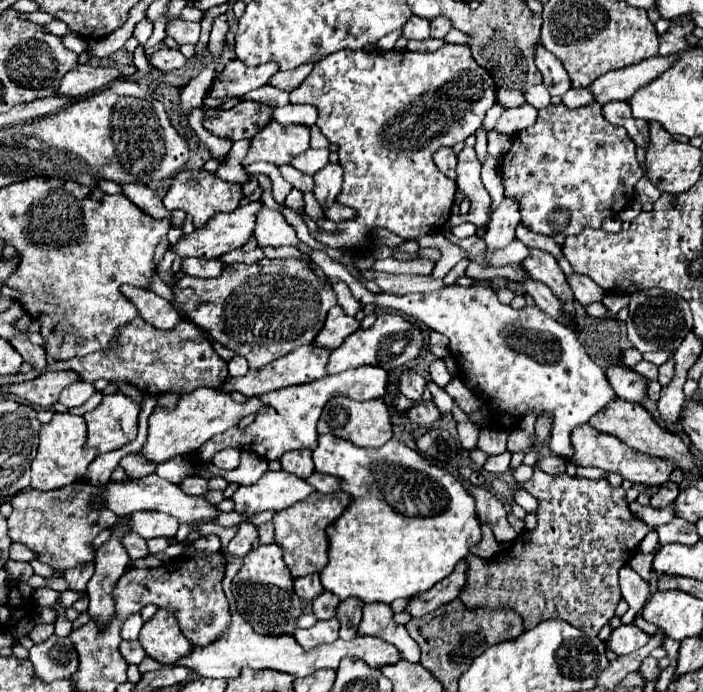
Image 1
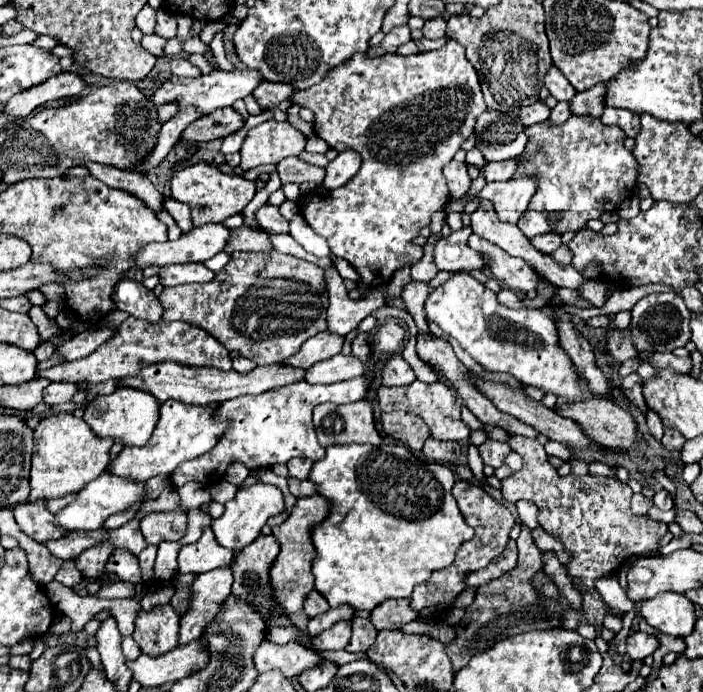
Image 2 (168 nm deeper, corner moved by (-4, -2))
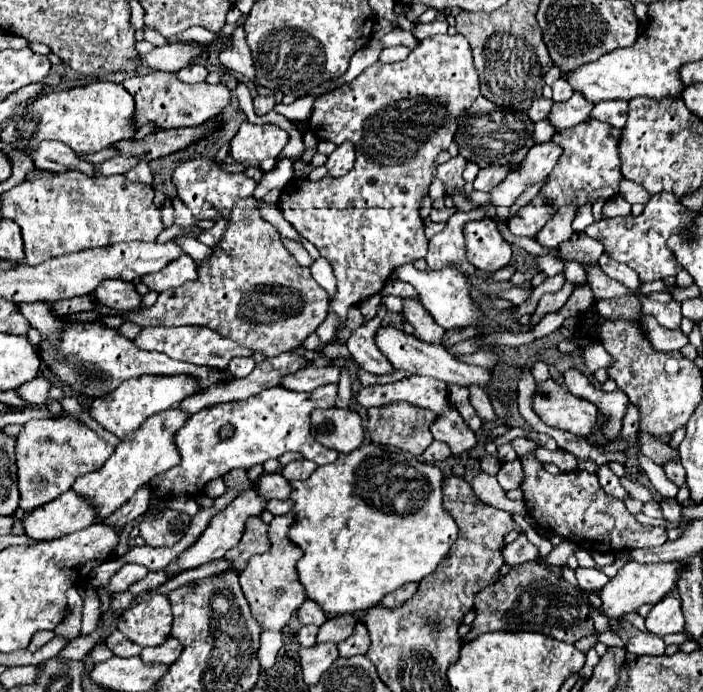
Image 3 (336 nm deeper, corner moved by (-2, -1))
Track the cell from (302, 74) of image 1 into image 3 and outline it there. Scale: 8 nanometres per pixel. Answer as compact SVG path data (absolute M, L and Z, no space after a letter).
M272 94L270 96L256 96L256 100L254 100L254 112L258 116L264 116L272 108L274 108L274 96Z

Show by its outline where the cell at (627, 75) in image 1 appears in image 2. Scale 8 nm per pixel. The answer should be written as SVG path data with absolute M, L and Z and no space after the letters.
M598 83L570 101L574 115L594 115L600 117L604 111L604 97L606 97L606 83Z

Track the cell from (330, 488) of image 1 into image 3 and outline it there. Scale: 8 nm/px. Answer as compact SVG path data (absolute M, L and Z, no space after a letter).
M276 472L276 474L262 474L256 484L256 490L264 500L272 500L272 498L286 500L290 498L292 488L290 488L290 482Z

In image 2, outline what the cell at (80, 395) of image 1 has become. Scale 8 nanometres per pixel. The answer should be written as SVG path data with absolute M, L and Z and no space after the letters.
M66 381L60 383L50 383L44 391L44 401L48 405L60 405L72 401L72 397L78 393L78 385L68 385Z

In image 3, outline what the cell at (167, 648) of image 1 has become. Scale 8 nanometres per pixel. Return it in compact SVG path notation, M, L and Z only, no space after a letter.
M146 592L140 602L128 608L120 618L116 628L140 646L158 646L170 636L172 610L164 594Z

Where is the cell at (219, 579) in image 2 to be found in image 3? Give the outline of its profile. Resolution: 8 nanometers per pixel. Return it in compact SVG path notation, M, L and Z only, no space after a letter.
M168 638L164 644L154 648L142 648L140 660L144 664L172 664L180 656L180 644L176 638Z

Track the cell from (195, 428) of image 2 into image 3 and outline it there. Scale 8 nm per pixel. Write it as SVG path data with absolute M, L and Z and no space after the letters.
M170 408L166 412L150 416L150 420L146 420L146 424L142 424L142 428L138 428L138 432L130 436L130 440L120 440L120 444L116 446L116 452L106 460L106 464L100 470L88 472L86 476L80 476L72 484L72 490L78 496L86 498L88 504L94 506L98 516L96 522L102 522L114 510L118 510L124 502L128 502L140 486L150 482L152 476L178 466L180 454L174 446L174 432L182 428L186 418L188 414L180 412L178 408Z

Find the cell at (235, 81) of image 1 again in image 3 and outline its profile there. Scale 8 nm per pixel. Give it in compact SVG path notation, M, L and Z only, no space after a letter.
M148 72L144 76L128 76L122 80L122 86L134 98L134 128L142 128L146 124L154 124L156 128L188 128L204 124L206 120L218 116L224 106L230 102L230 90L224 84L184 84L176 78L176 74L166 72Z

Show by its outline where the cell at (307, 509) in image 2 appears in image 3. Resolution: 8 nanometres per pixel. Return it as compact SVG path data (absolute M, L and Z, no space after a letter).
M290 514L274 516L268 528L268 538L272 544L270 550L266 554L252 556L246 568L240 572L242 592L250 604L252 616L258 620L262 630L282 630L288 624L292 612L298 610L300 604L306 600L304 588L298 582L298 572L296 572L296 562L302 558L302 550L286 538L292 522L294 520Z

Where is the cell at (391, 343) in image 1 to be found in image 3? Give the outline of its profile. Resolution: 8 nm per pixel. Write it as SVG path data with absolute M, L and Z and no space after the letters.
M306 366L286 376L286 380L282 380L282 388L294 392L312 392L318 386L338 382L338 378L340 378L340 370L336 366L322 366L322 368Z

